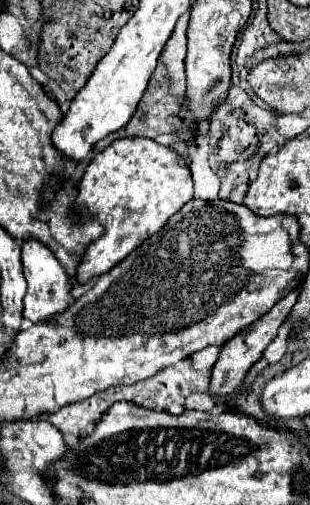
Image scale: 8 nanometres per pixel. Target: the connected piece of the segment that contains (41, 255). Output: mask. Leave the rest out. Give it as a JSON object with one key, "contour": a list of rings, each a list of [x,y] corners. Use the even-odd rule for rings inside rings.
{"contour":[[[29,240],[29,242],[23,242],[21,260],[23,260],[25,278],[29,284],[29,290],[23,300],[25,302],[23,316],[27,320],[31,320],[31,324],[39,324],[39,322],[43,322],[43,320],[47,322],[47,320],[59,316],[63,310],[67,310],[67,306],[71,306],[71,302],[73,302],[73,296],[71,296],[73,284],[71,284],[69,276],[65,274],[63,266],[59,264],[59,260],[53,256],[53,252],[47,246],[43,246],[41,242]]]}

